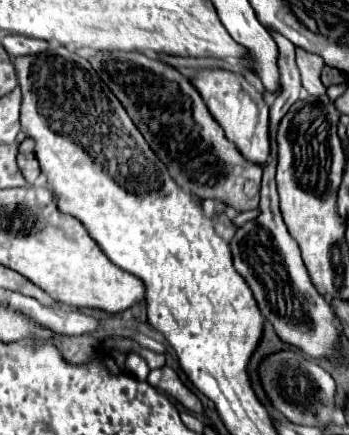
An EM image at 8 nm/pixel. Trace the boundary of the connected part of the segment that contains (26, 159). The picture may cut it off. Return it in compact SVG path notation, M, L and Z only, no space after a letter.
M29 153L29 155L19 155L19 169L21 169L21 173L25 175L25 179L29 181L29 185L33 185L35 179L39 177L39 173L41 173L39 163L37 163L37 159L35 159L33 153Z

